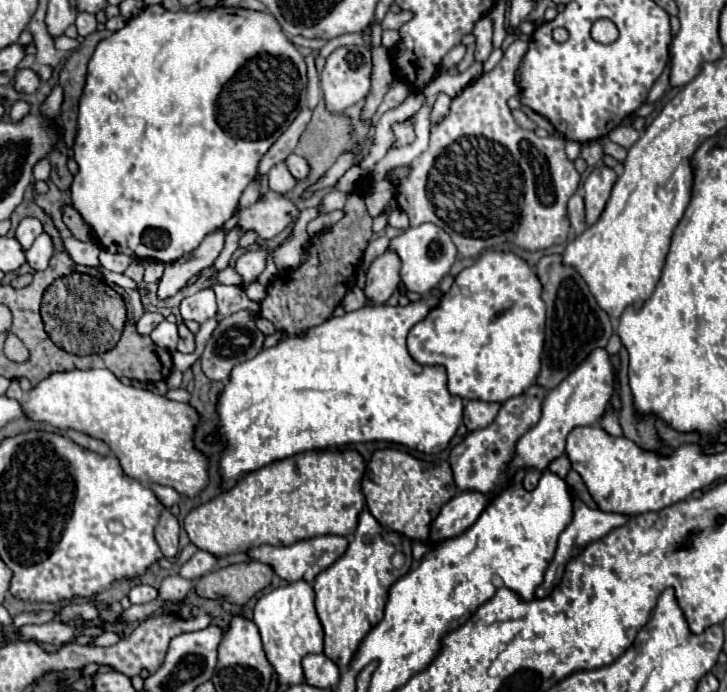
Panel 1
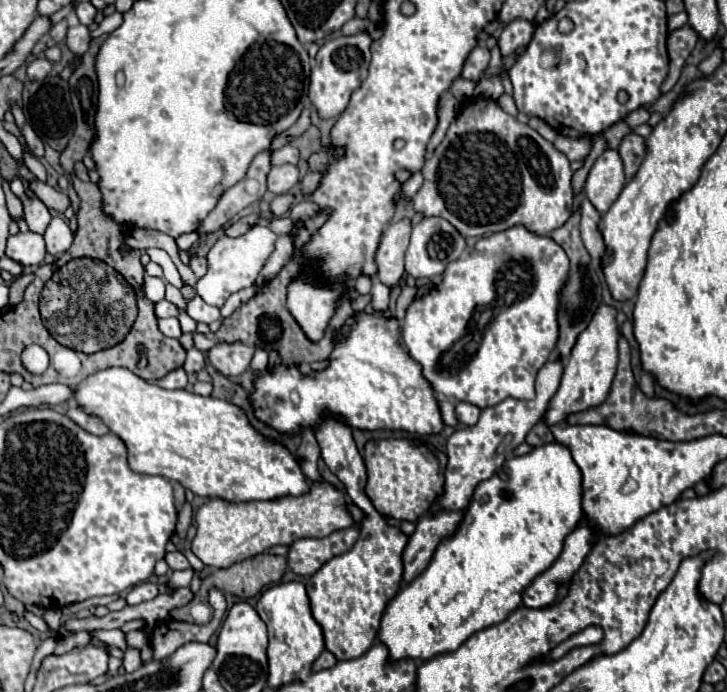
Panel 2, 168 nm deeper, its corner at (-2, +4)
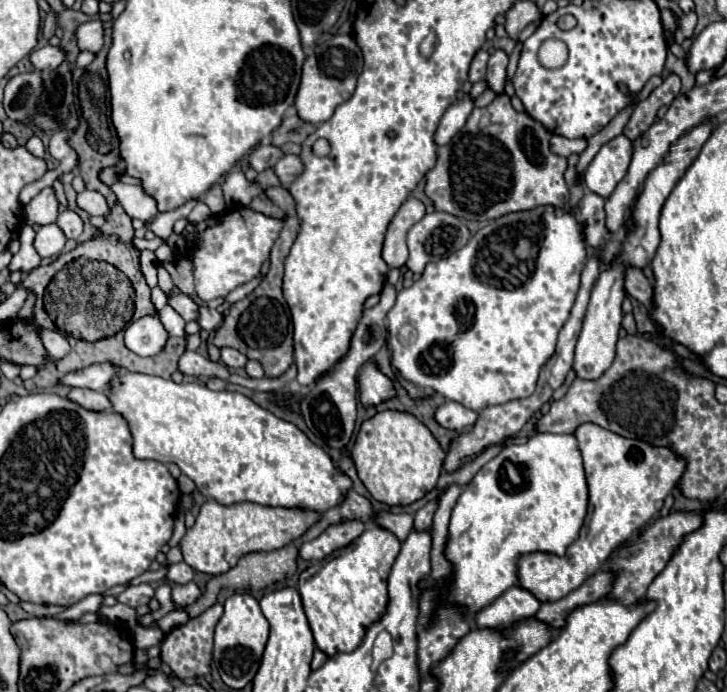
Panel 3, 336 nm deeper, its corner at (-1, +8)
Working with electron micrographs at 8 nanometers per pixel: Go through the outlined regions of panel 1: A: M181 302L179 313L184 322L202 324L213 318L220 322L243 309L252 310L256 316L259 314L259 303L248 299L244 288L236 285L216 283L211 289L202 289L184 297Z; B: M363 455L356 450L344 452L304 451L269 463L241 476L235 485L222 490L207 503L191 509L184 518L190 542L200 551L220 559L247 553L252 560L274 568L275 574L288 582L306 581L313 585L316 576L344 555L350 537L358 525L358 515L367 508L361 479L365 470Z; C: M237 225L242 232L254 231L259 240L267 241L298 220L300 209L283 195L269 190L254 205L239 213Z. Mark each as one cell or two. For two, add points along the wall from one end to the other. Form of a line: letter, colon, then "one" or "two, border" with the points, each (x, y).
A: two, border (211, 288), (216, 299), (215, 317)
B: two, border (347, 538), (337, 534), (323, 534), (287, 545), (261, 544), (246, 552)
C: one

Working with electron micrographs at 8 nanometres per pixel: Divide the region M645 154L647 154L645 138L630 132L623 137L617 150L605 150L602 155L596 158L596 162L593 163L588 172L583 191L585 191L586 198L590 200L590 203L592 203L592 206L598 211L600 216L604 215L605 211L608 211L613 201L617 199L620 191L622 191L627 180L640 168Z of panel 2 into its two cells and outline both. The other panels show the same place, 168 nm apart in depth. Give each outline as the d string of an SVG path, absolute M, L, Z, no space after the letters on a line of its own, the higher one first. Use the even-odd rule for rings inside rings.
M630 132L623 137L617 150L622 159L625 176L629 179L636 173L636 170L640 168L645 154L647 154L645 138Z
M608 149L596 158L583 186L586 198L604 215L617 199L628 178L618 150Z

